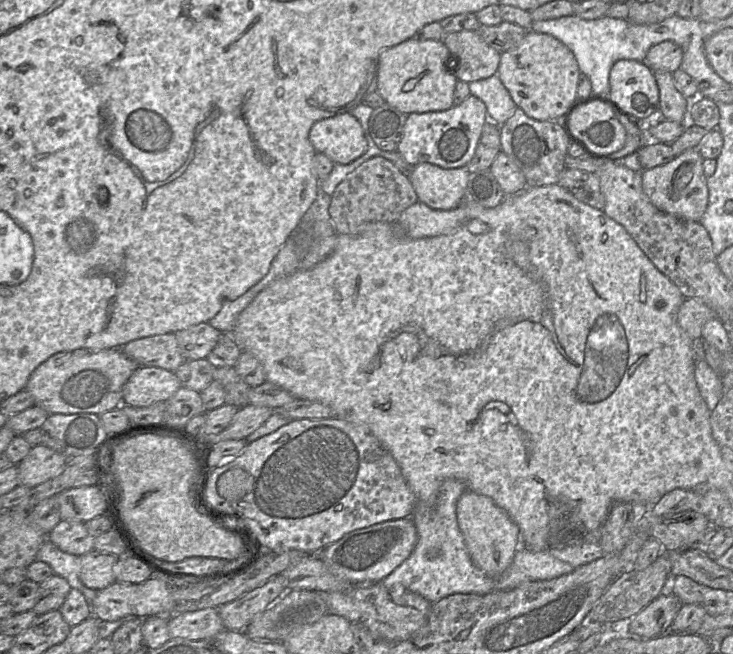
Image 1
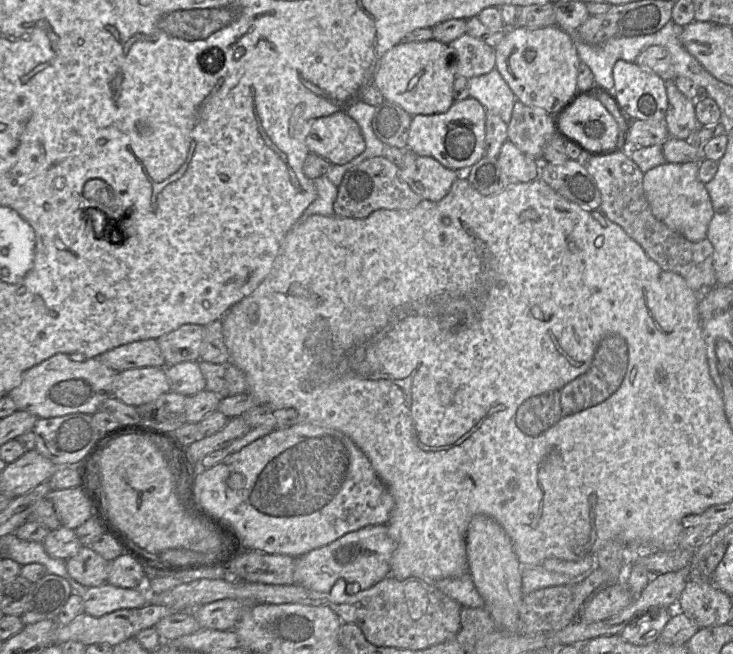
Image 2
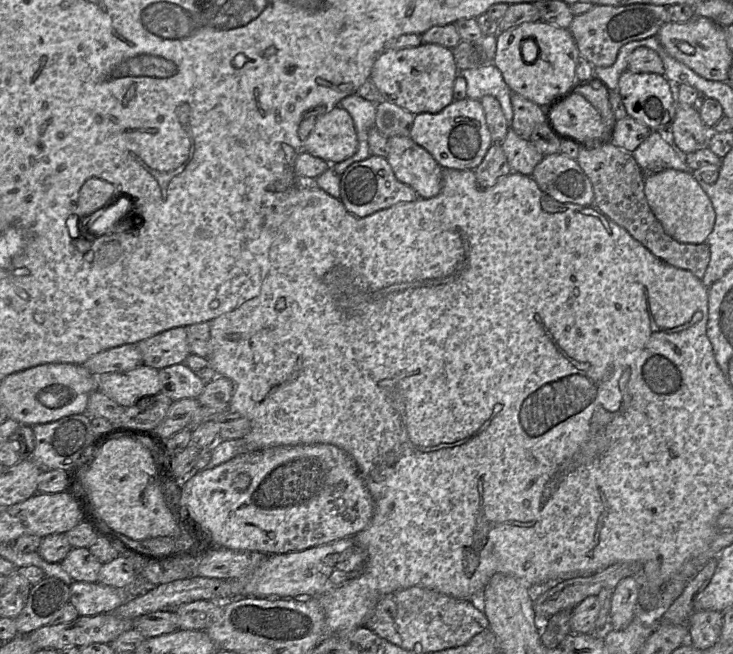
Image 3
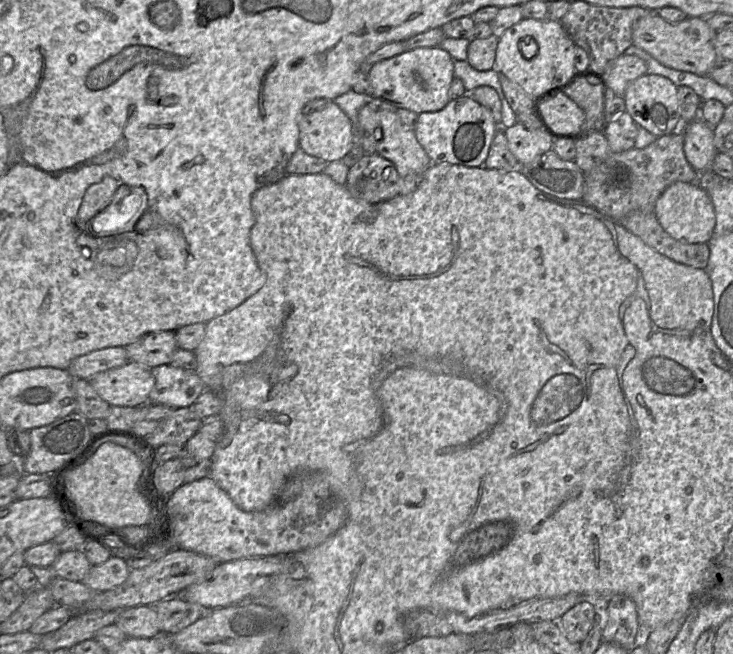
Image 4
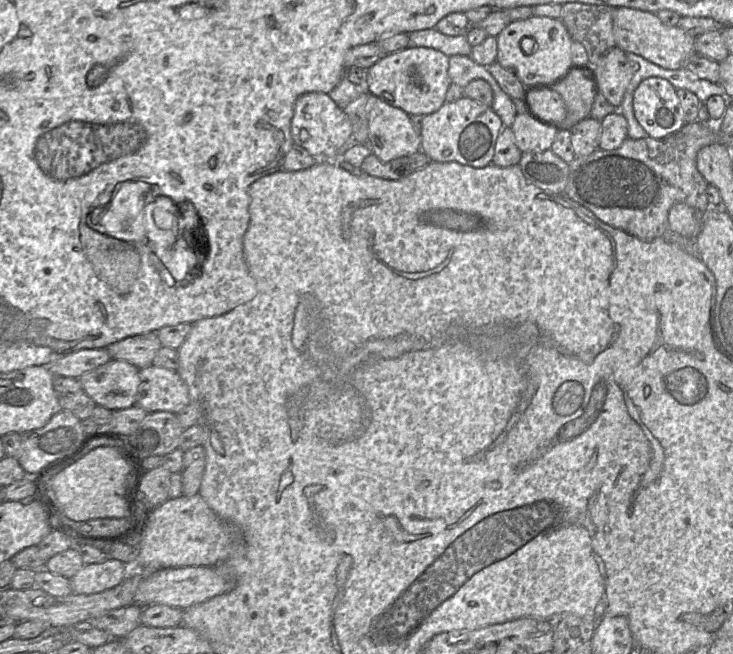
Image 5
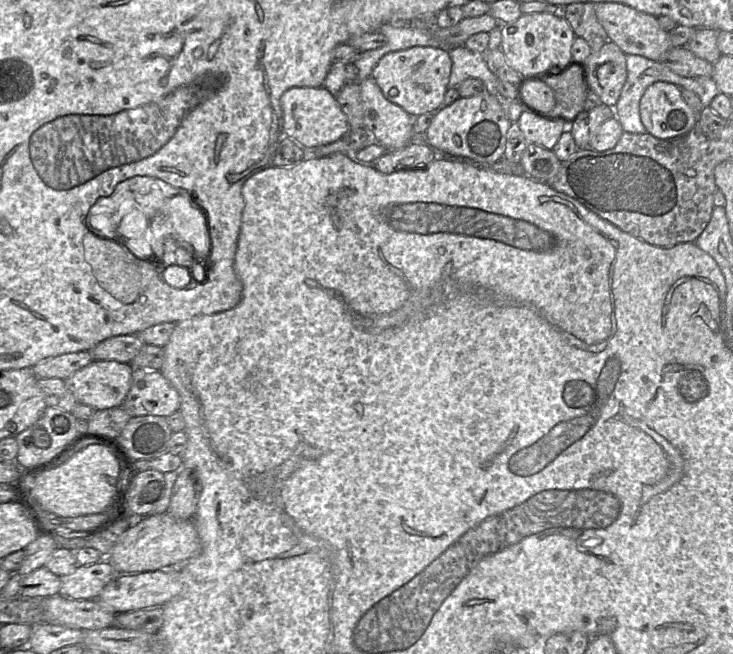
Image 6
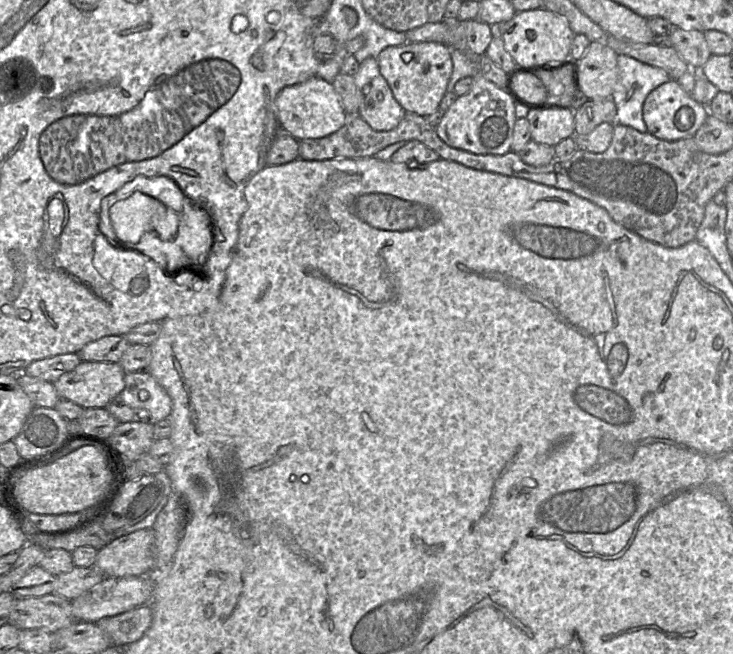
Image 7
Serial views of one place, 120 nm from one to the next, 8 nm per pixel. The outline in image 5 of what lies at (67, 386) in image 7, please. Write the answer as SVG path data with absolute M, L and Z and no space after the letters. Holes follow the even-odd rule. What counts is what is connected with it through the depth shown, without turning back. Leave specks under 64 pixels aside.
M111 359L78 379L84 391L99 406L113 411L136 405L139 369L126 361Z

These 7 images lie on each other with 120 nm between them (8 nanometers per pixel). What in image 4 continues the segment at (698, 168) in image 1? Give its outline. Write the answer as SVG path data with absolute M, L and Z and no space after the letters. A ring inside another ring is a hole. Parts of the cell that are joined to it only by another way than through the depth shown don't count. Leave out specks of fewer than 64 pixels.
M675 182L670 185L657 199L654 214L664 231L677 241L687 244L707 243L714 234L714 205L699 184Z

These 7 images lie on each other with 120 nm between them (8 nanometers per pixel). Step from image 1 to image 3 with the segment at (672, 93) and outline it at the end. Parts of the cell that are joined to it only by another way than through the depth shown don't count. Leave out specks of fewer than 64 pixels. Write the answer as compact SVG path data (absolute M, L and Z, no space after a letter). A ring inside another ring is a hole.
M678 104L669 130L669 138L677 151L692 153L707 147L710 129L703 123L697 106Z

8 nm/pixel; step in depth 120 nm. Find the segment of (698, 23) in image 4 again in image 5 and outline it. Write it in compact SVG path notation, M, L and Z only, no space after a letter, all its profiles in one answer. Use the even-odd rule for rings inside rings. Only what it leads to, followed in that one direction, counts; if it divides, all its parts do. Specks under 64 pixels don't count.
M613 7L613 33L616 47L626 53L634 53L669 70L684 68L689 58L696 53L695 38L680 27L669 26L660 21L657 14L628 7Z

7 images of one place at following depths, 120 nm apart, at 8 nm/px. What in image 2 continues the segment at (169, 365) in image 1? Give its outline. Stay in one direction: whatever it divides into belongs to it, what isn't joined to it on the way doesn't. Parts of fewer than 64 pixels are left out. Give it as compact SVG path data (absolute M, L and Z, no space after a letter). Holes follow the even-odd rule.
M156 339L124 344L96 358L116 372L143 367L165 367L165 359Z

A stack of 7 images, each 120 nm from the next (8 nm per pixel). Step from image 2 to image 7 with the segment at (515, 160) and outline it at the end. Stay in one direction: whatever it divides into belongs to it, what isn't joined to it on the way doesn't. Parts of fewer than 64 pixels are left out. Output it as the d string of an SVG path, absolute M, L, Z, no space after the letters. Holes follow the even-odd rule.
M552 107L530 110L526 116L529 121L531 140L554 147L560 141L575 135L574 111L571 108Z

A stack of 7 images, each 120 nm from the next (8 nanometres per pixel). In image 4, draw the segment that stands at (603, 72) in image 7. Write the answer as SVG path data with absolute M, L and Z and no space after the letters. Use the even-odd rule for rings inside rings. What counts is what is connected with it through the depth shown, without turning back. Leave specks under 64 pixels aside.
M621 54L611 62L607 71L602 73L605 89L608 86L617 95L624 97L630 82L647 72L647 64L635 55Z

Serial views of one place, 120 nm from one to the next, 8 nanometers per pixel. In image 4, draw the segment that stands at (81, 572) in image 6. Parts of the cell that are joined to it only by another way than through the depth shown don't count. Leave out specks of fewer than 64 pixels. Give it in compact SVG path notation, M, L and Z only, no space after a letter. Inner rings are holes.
M111 556L104 563L92 566L83 583L93 592L103 592L122 584L129 573L125 560Z

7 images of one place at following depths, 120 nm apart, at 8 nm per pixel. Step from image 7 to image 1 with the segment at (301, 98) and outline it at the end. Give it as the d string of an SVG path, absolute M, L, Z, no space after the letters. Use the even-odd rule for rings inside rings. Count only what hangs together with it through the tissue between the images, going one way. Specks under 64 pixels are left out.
M349 112L315 122L308 139L317 153L326 155L335 165L349 164L367 149L362 127Z

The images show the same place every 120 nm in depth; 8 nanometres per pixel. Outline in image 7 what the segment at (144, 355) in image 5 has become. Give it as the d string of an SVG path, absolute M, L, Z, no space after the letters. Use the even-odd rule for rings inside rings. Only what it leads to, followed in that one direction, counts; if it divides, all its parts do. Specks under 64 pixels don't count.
M109 335L87 343L76 352L82 361L118 363L130 343L119 335Z

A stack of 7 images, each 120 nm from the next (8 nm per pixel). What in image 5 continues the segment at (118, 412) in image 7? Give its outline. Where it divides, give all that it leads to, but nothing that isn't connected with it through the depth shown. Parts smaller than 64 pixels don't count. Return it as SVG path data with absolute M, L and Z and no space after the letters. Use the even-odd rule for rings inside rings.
M153 365L139 370L136 406L146 412L179 413L190 402L189 390L177 371Z

